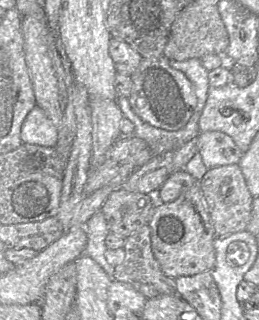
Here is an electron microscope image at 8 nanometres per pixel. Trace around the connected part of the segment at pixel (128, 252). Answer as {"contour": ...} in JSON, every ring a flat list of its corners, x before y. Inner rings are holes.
{"contour":[[149,224,126,238,124,250,125,258,115,267,113,279,131,285,147,299,177,294,176,279,163,273,154,256]]}

